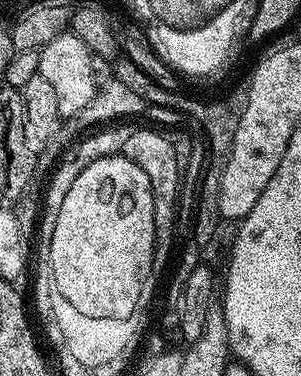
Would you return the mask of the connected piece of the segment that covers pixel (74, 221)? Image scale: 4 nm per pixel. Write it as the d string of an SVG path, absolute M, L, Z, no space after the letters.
M125 155L103 156L97 162L85 166L81 174L77 174L77 182L69 186L69 194L65 196L65 202L61 202L61 214L57 214L57 222L50 225L51 231L51 265L49 272L59 276L59 288L67 292L71 304L79 304L83 312L91 312L91 316L127 316L131 308L135 308L135 296L139 296L139 284L149 284L151 273L151 263L156 249L155 228L153 214L153 190L149 186L149 177L137 162L133 162Z

